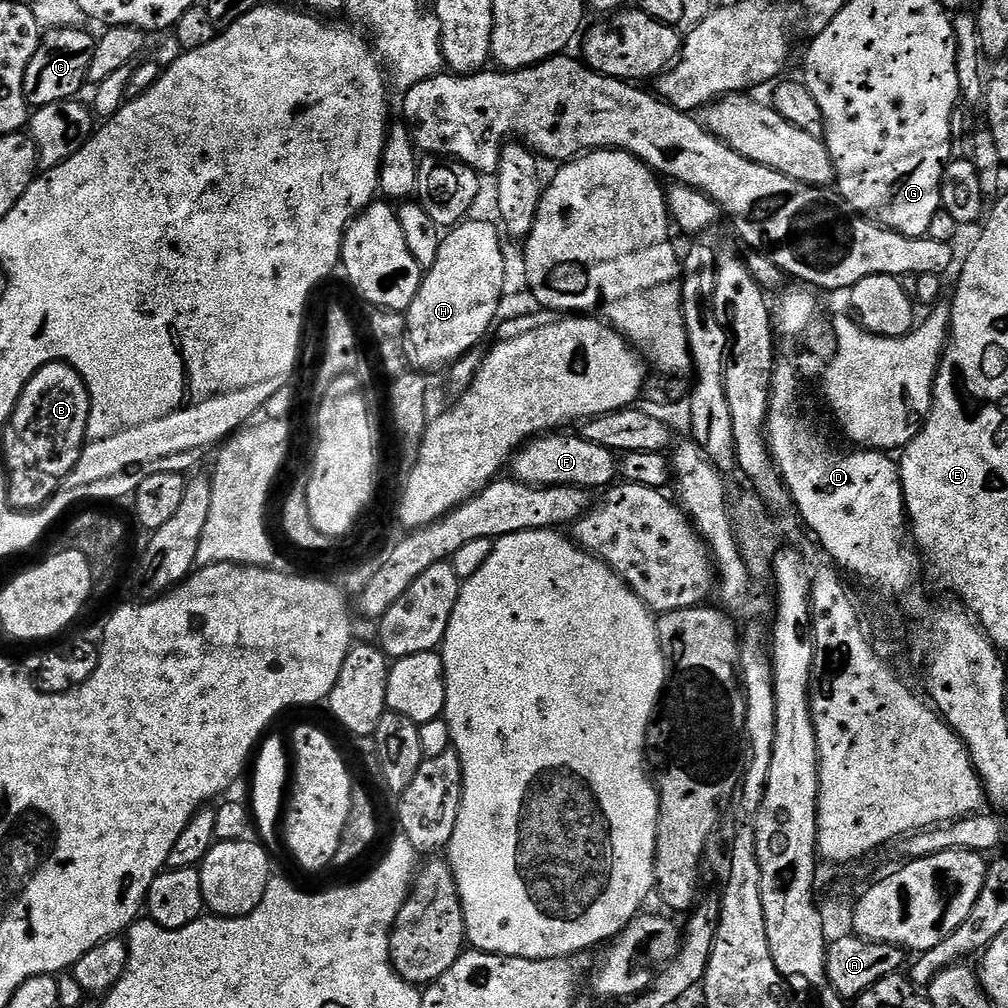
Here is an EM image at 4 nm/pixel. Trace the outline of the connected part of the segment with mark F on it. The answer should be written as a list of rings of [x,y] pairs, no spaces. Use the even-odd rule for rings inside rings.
[[[556,430],[527,441],[510,461],[511,475],[523,484],[532,484],[535,488],[574,486],[604,490],[617,483],[617,453],[606,446],[598,446],[598,442],[590,442],[583,434],[563,436],[564,434],[563,431]]]

